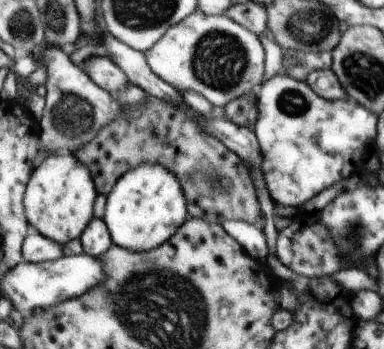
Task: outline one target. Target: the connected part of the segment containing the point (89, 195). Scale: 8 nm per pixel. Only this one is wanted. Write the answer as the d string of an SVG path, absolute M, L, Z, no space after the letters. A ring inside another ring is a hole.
M58 152L41 159L28 185L27 196L24 197L28 222L40 234L47 235L61 245L68 240L76 240L86 232L84 228L88 228L88 222L92 220L92 204L98 196L98 184L92 180L93 176L90 168L70 152Z

